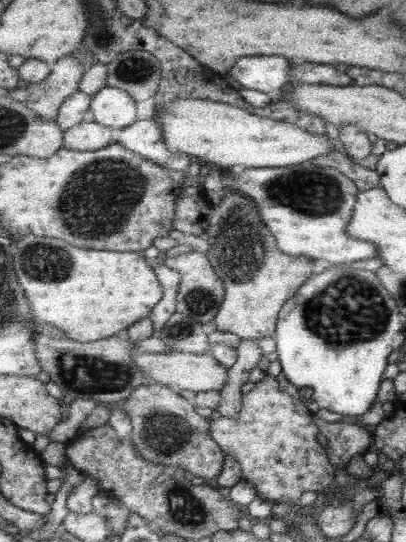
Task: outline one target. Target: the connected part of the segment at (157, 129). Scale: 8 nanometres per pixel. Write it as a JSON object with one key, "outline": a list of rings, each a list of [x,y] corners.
{"outline":[[[154,117],[138,120],[137,123],[125,127],[115,142],[171,170],[187,170],[193,161],[188,154],[175,154],[167,148],[161,123]]]}

